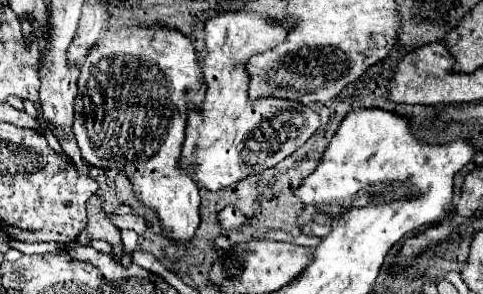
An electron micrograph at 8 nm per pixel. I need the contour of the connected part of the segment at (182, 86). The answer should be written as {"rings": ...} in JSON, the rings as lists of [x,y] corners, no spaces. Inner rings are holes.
{"rings":[[[136,28],[136,30],[122,30],[122,32],[104,32],[102,40],[88,52],[86,62],[80,66],[80,78],[78,78],[78,98],[74,104],[74,112],[76,112],[76,120],[74,120],[74,136],[78,142],[78,148],[82,150],[82,158],[86,160],[86,164],[100,168],[100,170],[120,170],[126,174],[126,178],[130,180],[130,184],[134,186],[134,198],[148,206],[158,220],[162,222],[162,236],[176,242],[176,244],[186,244],[194,238],[198,226],[200,226],[200,196],[198,196],[198,186],[196,182],[186,176],[184,172],[178,170],[178,158],[180,158],[180,150],[182,150],[182,142],[184,142],[184,130],[186,130],[186,104],[200,104],[204,98],[204,84],[202,84],[202,68],[198,66],[196,54],[194,54],[194,46],[190,42],[188,36],[184,36],[178,30],[170,30],[170,28],[154,28],[154,30],[144,30],[144,28]]]}

